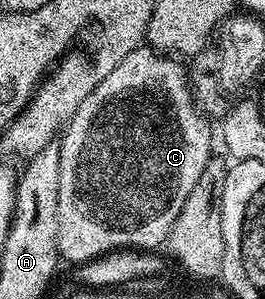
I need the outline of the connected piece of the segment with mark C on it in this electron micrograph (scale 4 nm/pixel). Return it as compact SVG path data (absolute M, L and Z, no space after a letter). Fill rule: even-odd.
M142 47L131 51L131 55L127 55L127 59L123 59L123 63L119 63L119 67L115 67L115 71L111 71L111 75L107 75L107 79L103 79L103 83L99 83L99 87L95 87L95 91L91 91L91 95L87 95L87 99L83 99L83 103L79 103L79 107L75 111L75 115L69 120L63 132L59 137L59 211L57 212L57 252L62 258L65 257L72 263L82 263L95 260L97 257L103 256L113 250L130 249L130 250L148 250L153 251L158 247L166 244L171 227L175 223L175 219L179 215L179 211L183 211L183 203L187 203L187 195L191 195L191 187L195 187L195 183L199 183L199 175L203 175L205 169L210 168L209 156L213 153L213 137L215 141L215 133L209 130L210 118L199 108L194 98L193 90L189 88L189 75L186 66L182 64L176 56L166 55L152 47Z

